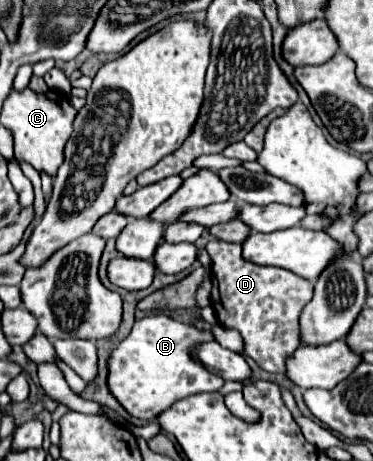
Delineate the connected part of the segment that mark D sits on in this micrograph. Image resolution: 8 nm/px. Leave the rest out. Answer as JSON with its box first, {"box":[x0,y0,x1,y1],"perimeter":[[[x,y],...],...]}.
{"box":[207,240,313,372],"perimeter":[[[211,240],[207,244],[207,252],[213,260],[211,266],[211,306],[217,312],[217,320],[225,328],[239,330],[243,336],[243,352],[253,358],[267,372],[285,372],[285,358],[293,352],[293,348],[301,346],[301,312],[305,304],[313,296],[313,282],[305,280],[289,270],[281,270],[275,266],[257,266],[247,260],[241,260],[241,244],[229,244],[223,240]]]}

